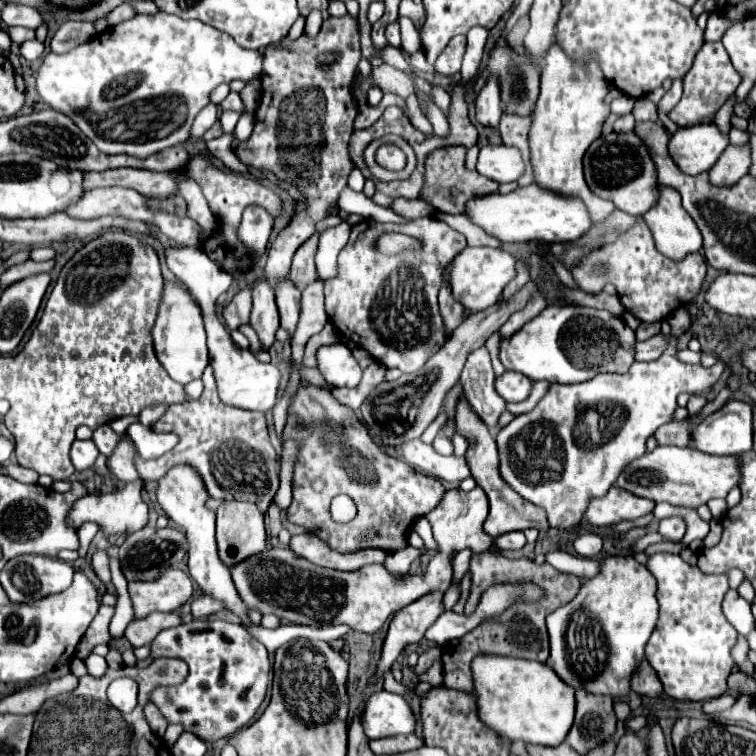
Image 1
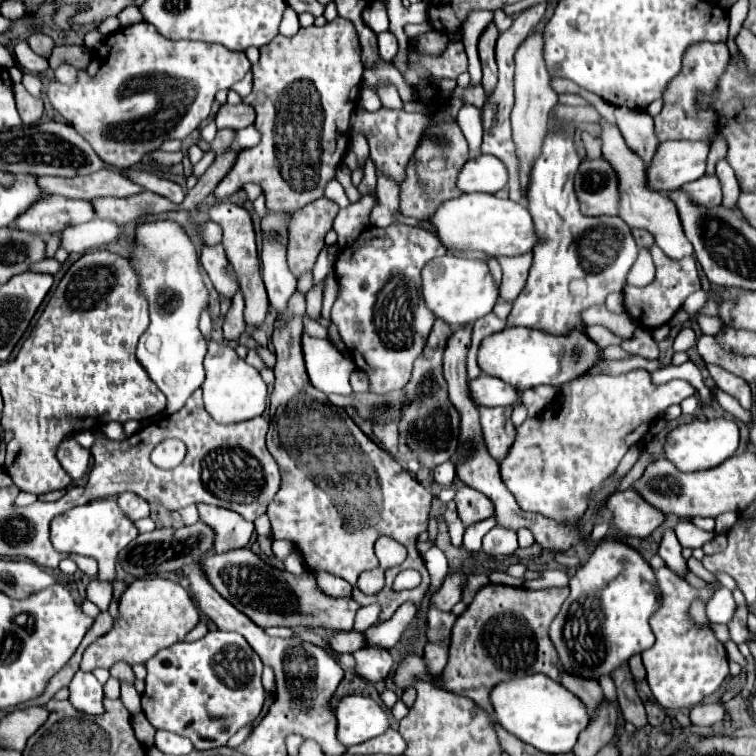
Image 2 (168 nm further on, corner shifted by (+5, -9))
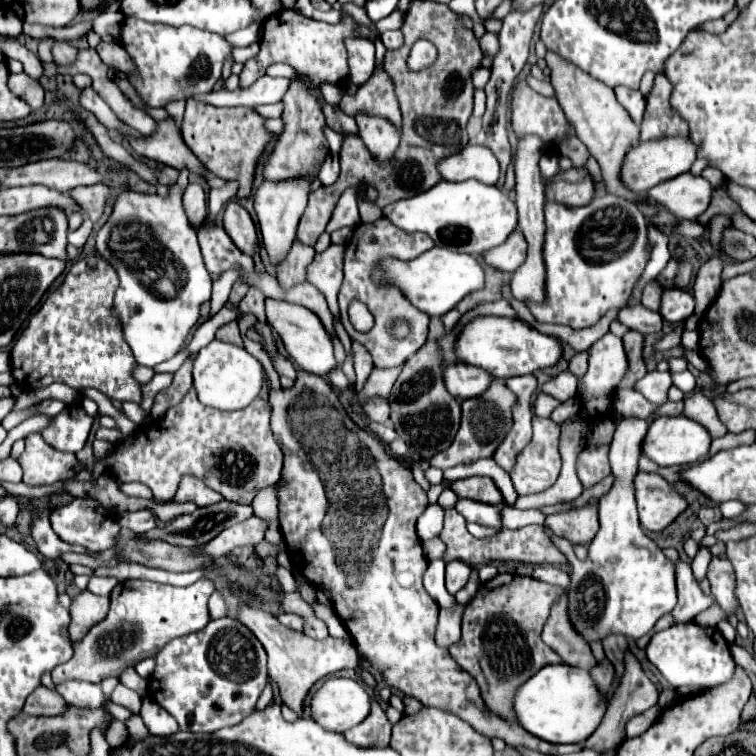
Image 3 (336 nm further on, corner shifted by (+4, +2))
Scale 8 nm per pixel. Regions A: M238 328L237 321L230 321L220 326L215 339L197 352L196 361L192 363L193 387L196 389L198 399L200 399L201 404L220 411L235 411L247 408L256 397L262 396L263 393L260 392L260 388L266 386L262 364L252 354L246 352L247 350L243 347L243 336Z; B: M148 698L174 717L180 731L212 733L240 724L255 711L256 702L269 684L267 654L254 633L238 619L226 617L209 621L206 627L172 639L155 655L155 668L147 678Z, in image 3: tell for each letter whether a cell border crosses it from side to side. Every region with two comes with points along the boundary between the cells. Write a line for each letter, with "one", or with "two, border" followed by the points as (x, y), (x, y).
A: two, border (215, 339), (229, 342), (242, 346)
B: one

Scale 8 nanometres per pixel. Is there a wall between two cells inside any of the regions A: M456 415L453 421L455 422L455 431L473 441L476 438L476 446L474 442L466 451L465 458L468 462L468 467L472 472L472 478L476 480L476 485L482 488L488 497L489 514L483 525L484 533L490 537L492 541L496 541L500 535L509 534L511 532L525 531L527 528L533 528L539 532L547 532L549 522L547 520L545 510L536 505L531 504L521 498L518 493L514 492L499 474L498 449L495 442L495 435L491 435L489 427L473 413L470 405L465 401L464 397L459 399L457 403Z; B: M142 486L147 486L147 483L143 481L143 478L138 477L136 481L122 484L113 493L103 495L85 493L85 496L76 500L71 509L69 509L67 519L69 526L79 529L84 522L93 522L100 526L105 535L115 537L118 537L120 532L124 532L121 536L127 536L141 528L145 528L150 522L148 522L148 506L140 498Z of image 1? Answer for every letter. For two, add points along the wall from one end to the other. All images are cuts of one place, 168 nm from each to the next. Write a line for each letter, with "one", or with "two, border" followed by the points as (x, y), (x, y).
A: one
B: one

